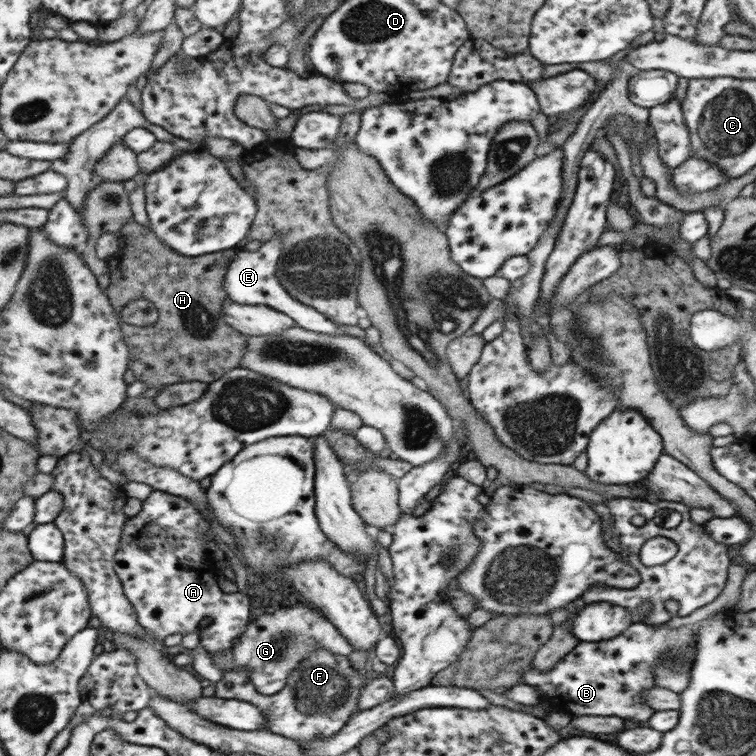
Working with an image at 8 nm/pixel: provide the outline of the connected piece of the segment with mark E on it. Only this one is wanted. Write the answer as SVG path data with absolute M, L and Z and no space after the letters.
M283 234L274 235L272 239L263 242L258 250L250 252L240 252L234 256L234 260L228 266L227 274L224 274L224 291L228 293L228 298L238 304L262 304L268 308L274 308L278 312L283 312L296 321L297 326L306 328L310 332L318 334L328 334L328 336L338 336L345 334L335 322L328 320L321 312L315 308L297 301L286 289L276 276L276 264L282 254Z

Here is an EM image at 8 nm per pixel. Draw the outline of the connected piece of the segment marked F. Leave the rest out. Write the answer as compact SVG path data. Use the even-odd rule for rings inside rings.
M317 648L302 659L302 663L298 663L298 667L290 673L285 688L276 694L266 696L256 691L246 669L226 671L222 679L213 685L216 697L252 704L260 713L266 714L267 731L298 741L312 741L338 734L348 719L360 711L359 700L366 686L366 674L365 670L354 669L347 656Z

